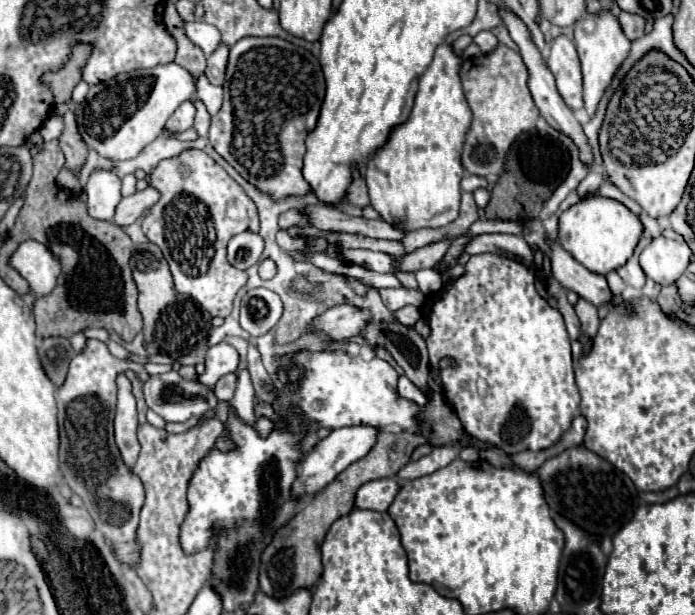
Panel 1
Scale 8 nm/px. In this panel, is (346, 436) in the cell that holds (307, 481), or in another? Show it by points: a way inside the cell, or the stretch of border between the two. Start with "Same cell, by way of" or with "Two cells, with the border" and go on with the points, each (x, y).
Same cell, by way of (313, 481), (324, 471)

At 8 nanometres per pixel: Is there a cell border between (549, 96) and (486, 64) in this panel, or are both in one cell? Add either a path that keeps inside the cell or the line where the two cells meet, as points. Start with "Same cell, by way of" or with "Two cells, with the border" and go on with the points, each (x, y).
Two cells, with the border (518, 51), (521, 54), (522, 62), (527, 68), (527, 87), (539, 110), (539, 117)

